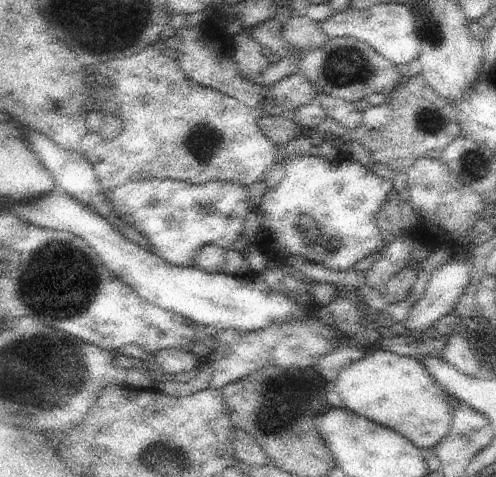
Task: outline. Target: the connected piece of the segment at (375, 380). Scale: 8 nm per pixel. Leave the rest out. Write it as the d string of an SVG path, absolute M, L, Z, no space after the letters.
M375 348L344 368L333 389L348 410L399 432L423 450L436 446L450 432L454 411L451 399L415 357Z

